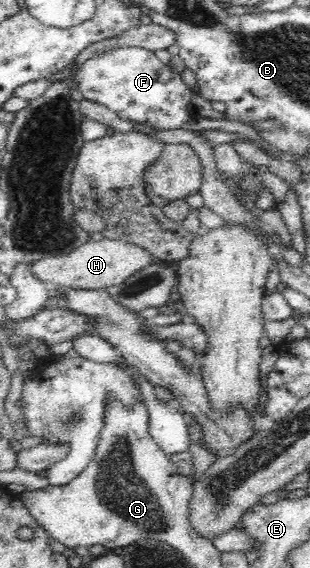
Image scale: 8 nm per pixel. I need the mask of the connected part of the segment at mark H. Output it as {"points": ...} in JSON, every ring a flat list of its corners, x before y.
{"points":[[89,240,79,248,67,254,49,254,33,265,33,272,39,279,54,286,67,285,69,287,85,287,85,289,105,289,117,286,127,278,137,274,139,270,160,262,151,252,137,243,125,240]]}

